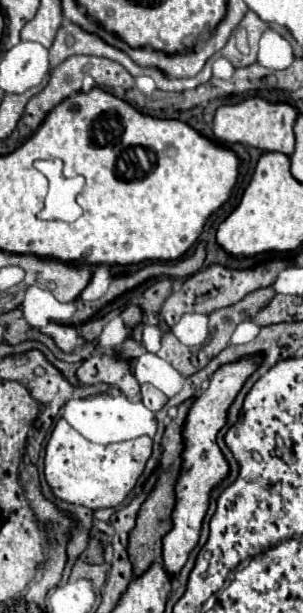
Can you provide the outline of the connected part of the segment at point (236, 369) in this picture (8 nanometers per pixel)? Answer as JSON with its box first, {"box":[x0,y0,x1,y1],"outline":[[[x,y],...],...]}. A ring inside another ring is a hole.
{"box":[162,359,258,573],"outline":[[[238,359],[232,363],[222,365],[214,375],[212,381],[208,383],[208,387],[196,397],[194,405],[190,407],[188,419],[186,419],[186,427],[182,431],[184,435],[184,443],[186,443],[186,451],[182,453],[184,463],[182,463],[182,473],[180,479],[176,483],[176,507],[172,513],[172,521],[174,527],[170,533],[166,533],[164,537],[164,551],[162,551],[162,561],[166,571],[170,573],[180,573],[180,569],[184,567],[184,563],[188,561],[190,551],[196,547],[198,537],[200,537],[200,527],[202,527],[202,519],[208,511],[208,499],[210,499],[210,491],[220,485],[228,473],[230,473],[230,465],[226,461],[226,457],[222,455],[218,443],[216,443],[216,435],[218,431],[226,425],[228,421],[228,409],[234,403],[236,395],[240,393],[240,389],[244,387],[246,379],[258,369],[258,363],[254,363],[254,359]]]}

